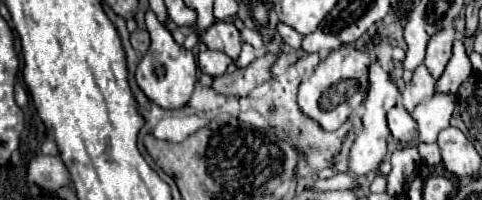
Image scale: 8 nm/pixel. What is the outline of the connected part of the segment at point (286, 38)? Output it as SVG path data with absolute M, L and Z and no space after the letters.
M280 22L280 24L276 26L276 30L278 30L278 36L282 38L282 42L284 42L284 44L288 44L288 46L292 46L292 48L298 48L298 50L300 50L302 34L298 34L294 28L290 28L290 26L288 26L288 24L284 24L284 22Z

